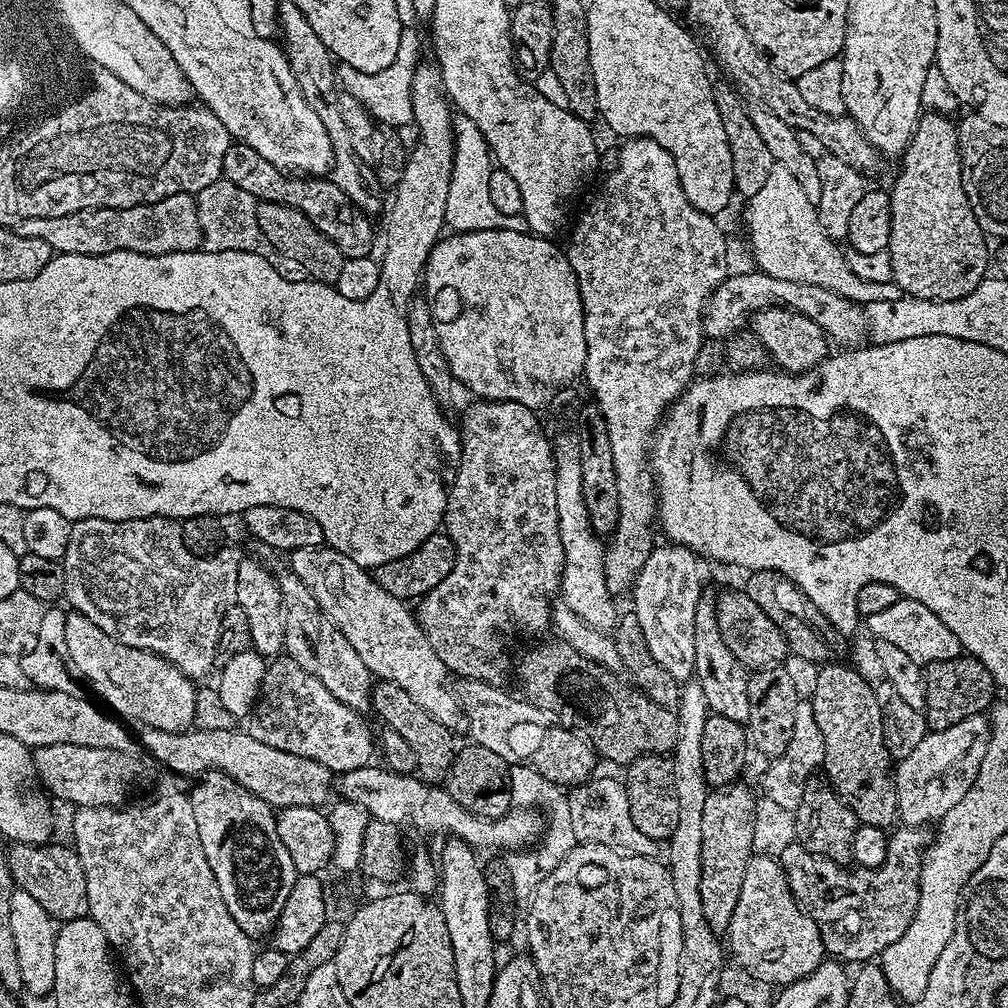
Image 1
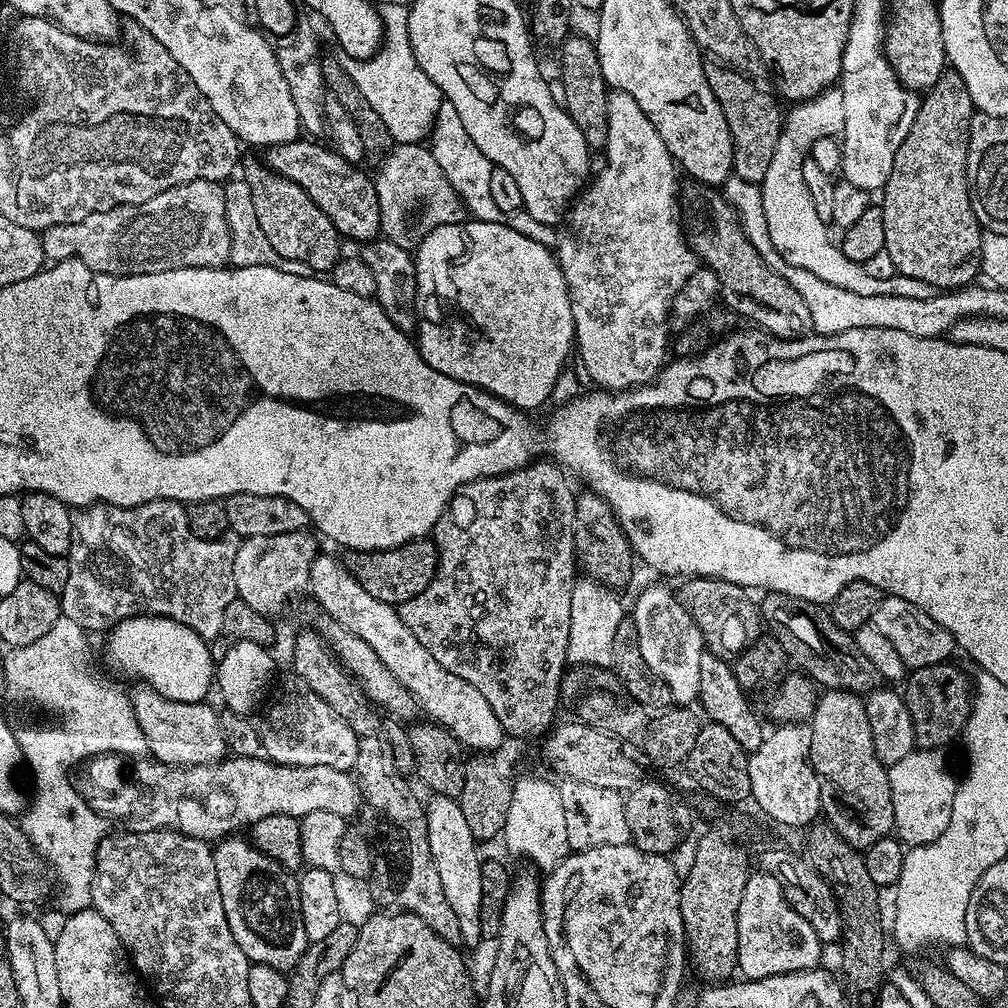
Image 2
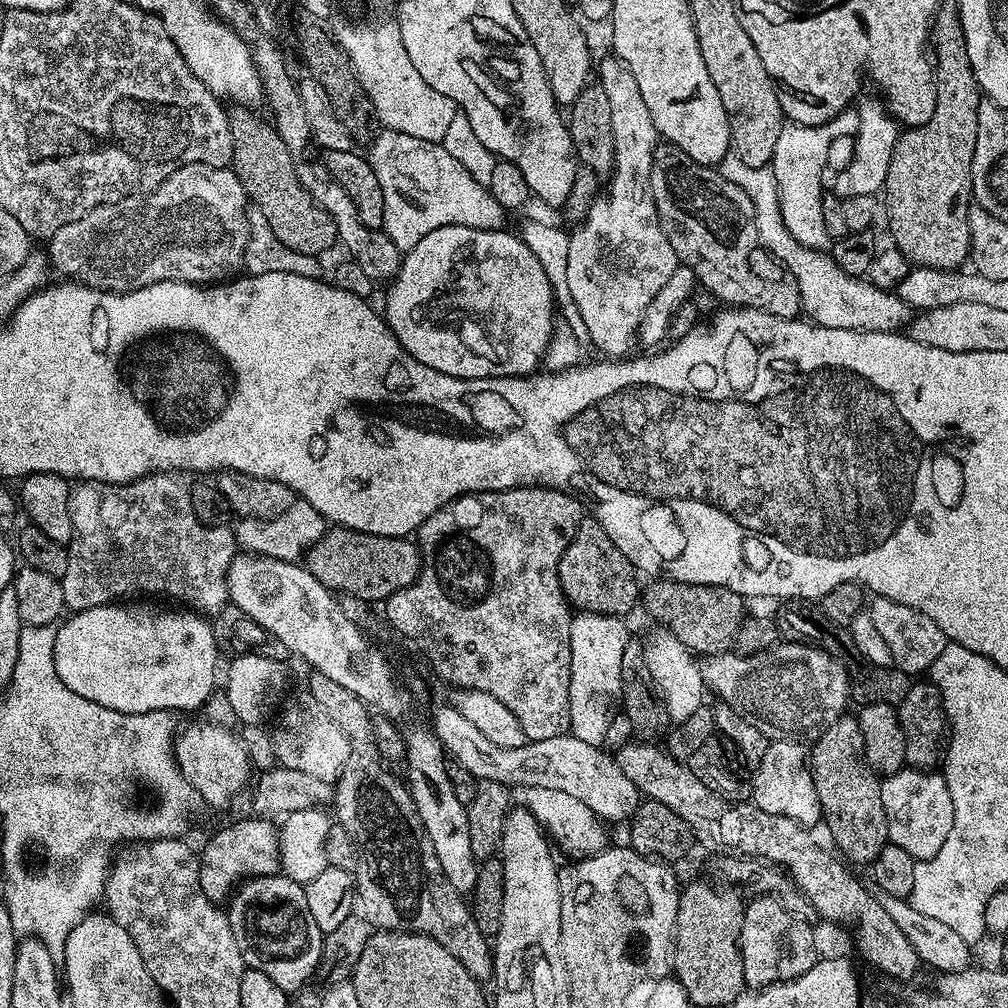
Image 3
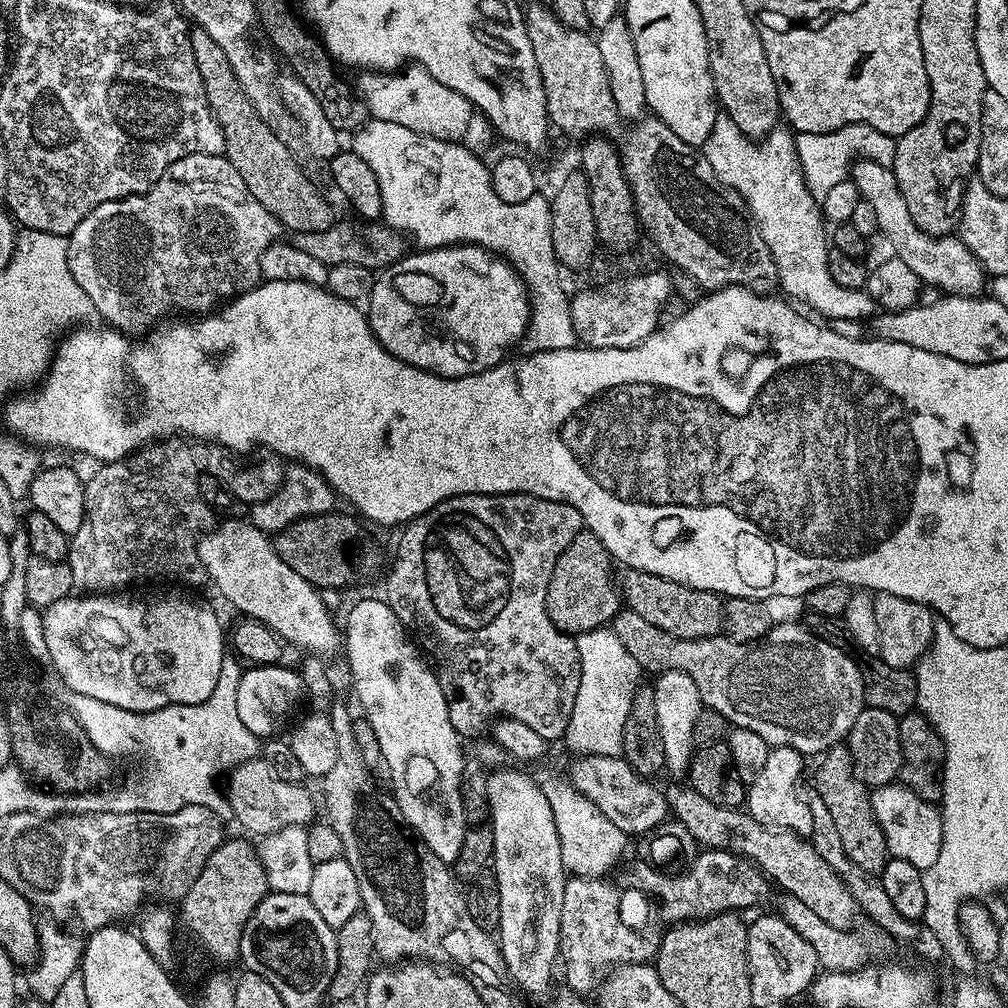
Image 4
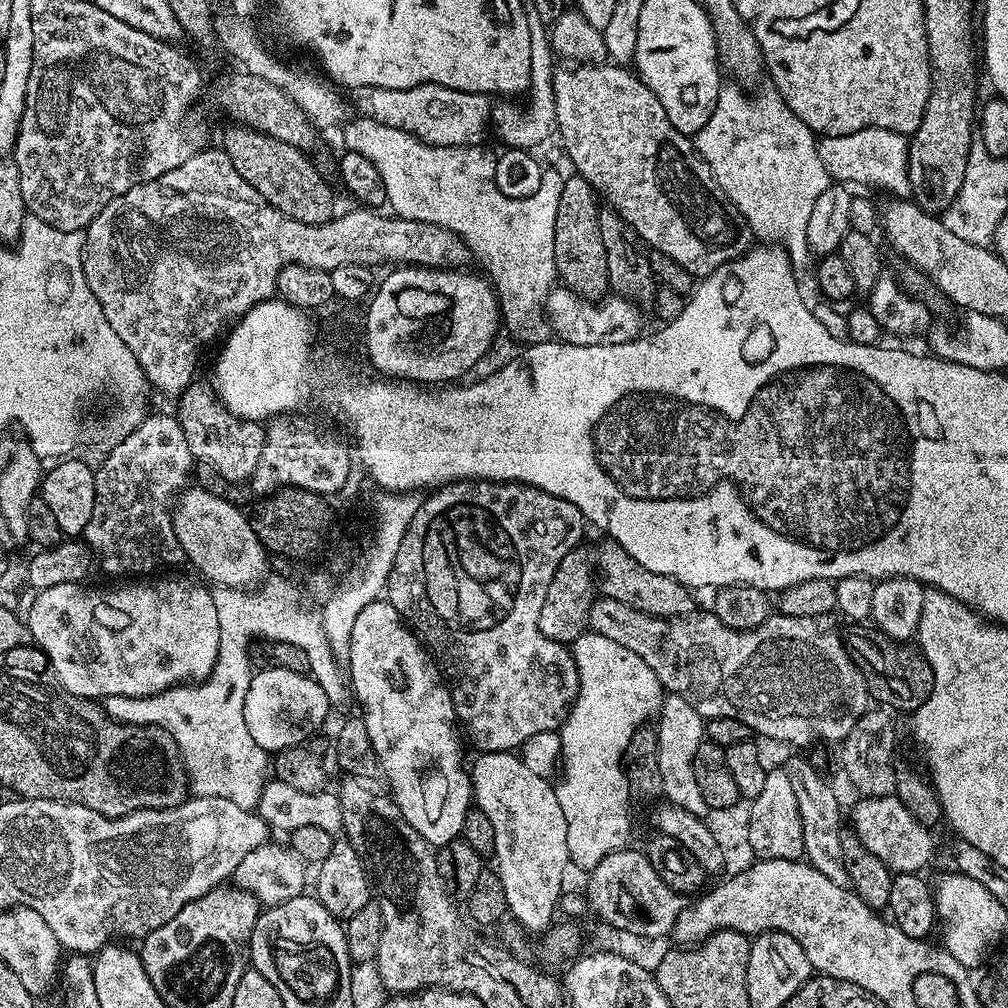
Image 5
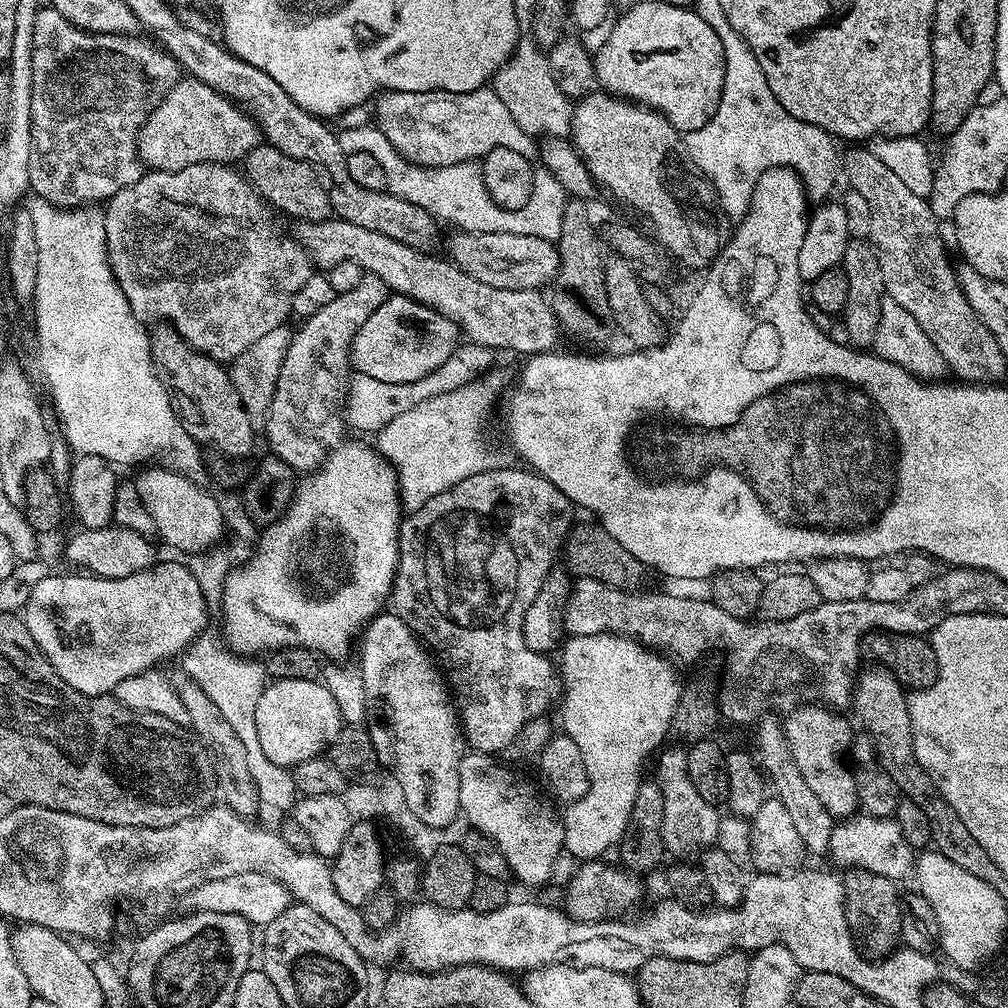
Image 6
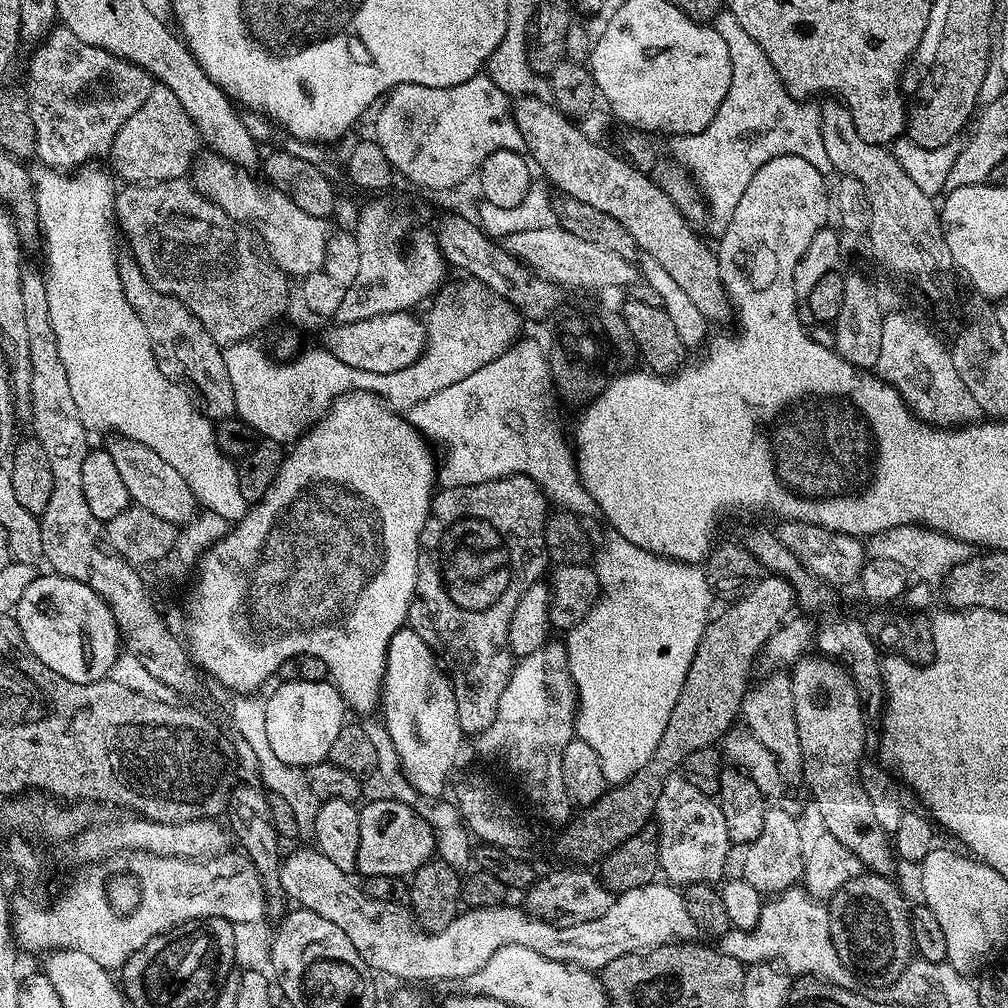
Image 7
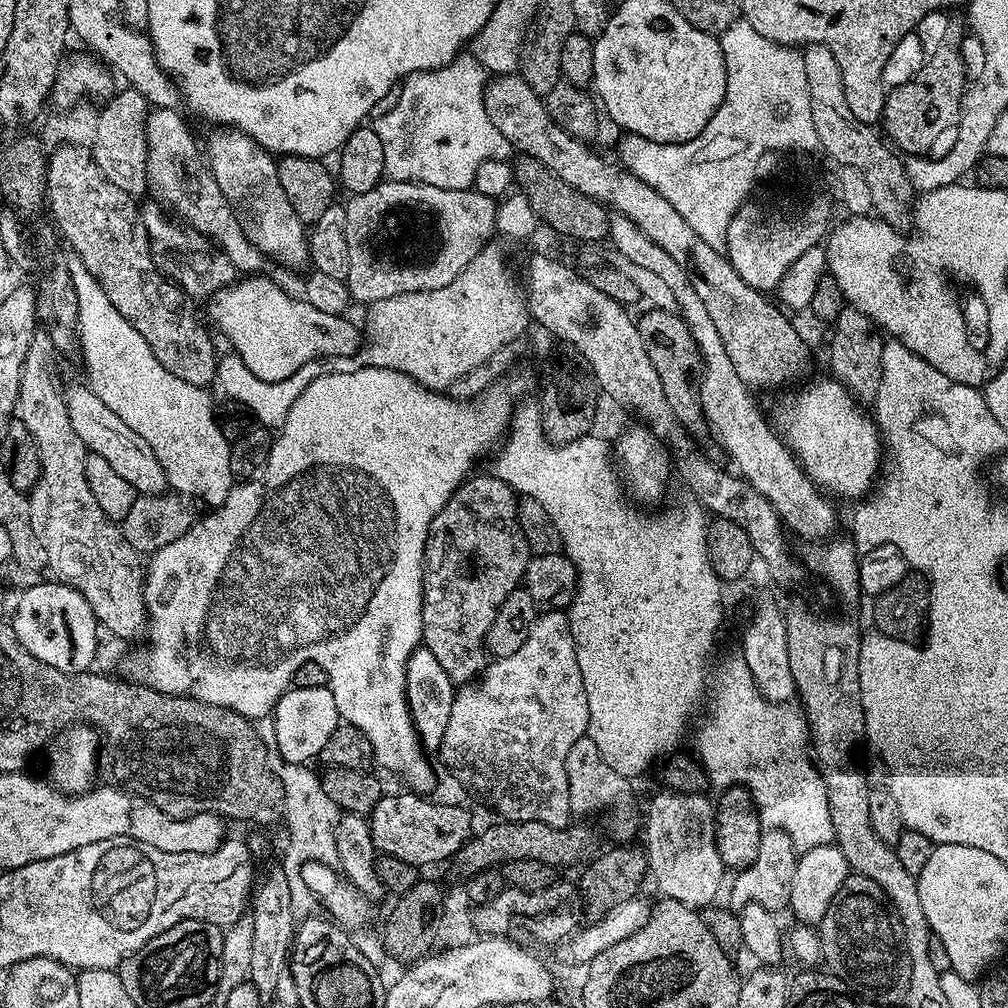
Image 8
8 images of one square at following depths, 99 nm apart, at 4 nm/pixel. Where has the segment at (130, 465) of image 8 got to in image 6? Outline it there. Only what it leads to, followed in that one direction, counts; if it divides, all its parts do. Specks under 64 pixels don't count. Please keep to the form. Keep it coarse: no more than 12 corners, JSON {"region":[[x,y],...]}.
{"region":[[171,467],[134,480],[153,529],[185,554],[226,532],[219,499]]}

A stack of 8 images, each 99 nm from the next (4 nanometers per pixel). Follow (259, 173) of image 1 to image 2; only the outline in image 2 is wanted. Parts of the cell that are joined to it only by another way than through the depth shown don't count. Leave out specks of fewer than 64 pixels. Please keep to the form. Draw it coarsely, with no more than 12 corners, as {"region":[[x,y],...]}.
{"region":[[327,143],[267,149],[345,241],[381,235],[379,190]]}

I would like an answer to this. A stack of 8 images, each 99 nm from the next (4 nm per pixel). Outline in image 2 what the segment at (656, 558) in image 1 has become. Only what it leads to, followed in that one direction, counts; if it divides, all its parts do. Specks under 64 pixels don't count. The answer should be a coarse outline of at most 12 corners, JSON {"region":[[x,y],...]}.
{"region":[[652,584],[630,608],[646,666],[697,703],[706,651],[683,600]]}

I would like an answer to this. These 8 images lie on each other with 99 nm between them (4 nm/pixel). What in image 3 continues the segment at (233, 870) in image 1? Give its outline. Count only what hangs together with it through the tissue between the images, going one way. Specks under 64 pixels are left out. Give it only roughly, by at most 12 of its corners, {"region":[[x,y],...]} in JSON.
{"region":[[254,876],[226,904],[245,965],[289,994],[326,933],[304,885]]}

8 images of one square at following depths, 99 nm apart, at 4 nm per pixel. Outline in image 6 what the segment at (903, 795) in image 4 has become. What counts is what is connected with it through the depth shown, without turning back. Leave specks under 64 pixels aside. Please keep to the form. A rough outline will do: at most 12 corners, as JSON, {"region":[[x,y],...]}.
{"region":[[857,814],[833,823],[827,855],[897,882],[914,868],[898,822]]}

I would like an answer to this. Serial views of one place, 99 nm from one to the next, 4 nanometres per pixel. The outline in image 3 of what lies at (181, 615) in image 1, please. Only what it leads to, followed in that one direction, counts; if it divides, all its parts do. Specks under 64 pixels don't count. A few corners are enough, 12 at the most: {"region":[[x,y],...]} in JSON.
{"region":[[185,477],[85,480],[59,577],[69,613],[230,602],[231,527]]}

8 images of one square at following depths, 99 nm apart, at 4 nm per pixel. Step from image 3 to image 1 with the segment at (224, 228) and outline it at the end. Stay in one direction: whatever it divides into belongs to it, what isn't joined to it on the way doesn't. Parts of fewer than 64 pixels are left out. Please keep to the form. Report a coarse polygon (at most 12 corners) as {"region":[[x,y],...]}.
{"region":[[198,200],[21,220],[53,253],[166,256],[201,247]]}

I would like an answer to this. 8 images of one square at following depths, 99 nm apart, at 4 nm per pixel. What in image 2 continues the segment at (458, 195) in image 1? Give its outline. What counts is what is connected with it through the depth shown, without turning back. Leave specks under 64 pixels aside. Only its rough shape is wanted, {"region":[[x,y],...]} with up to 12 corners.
{"region":[[444,100],[430,147],[465,211],[506,223],[547,248],[553,225],[524,209],[508,215],[491,197],[495,165],[471,141],[458,110]]}

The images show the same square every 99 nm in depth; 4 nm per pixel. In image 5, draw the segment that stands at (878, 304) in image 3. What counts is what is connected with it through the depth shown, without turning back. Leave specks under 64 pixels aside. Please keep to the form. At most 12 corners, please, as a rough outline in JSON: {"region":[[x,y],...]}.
{"region":[[775,88],[720,89],[694,134],[755,239],[793,269],[830,183]]}

